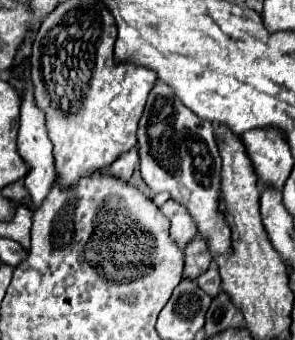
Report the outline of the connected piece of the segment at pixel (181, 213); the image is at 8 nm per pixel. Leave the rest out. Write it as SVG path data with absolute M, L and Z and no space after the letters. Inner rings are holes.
M167 200L161 206L161 212L171 220L171 230L169 230L171 238L177 242L181 250L185 250L187 242L197 236L195 220L191 220L191 214L187 214L187 210L175 200Z

